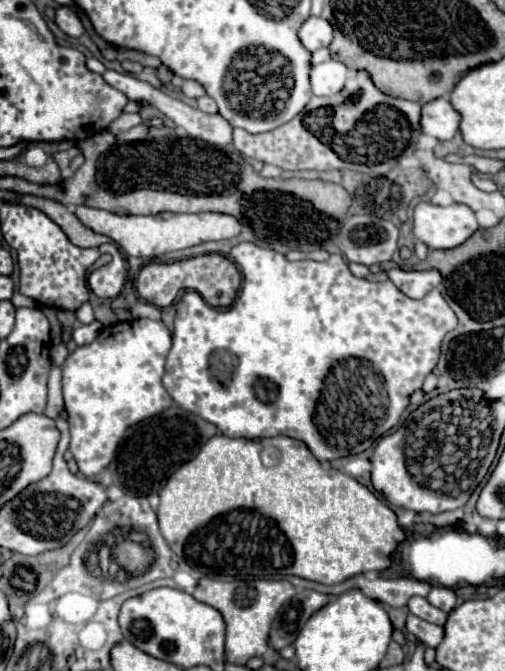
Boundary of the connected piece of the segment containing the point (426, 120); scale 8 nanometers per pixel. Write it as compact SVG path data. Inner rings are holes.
M448 96L422 104L420 128L424 134L430 134L438 140L450 140L458 132L458 122L460 118L458 114L454 114Z

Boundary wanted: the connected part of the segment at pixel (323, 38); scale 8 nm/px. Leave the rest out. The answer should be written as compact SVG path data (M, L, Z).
M310 16L298 30L298 38L304 44L306 50L314 52L318 48L330 46L332 42L332 26L330 22L326 22L324 18L318 16Z

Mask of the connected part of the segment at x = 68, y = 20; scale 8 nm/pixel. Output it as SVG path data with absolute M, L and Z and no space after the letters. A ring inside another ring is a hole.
M60 6L56 10L56 24L60 26L62 32L66 32L68 36L80 36L84 32L78 16L68 8L68 6Z

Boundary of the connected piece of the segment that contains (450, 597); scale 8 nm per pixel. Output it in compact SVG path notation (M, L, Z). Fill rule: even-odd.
M434 586L428 594L428 602L440 608L442 612L452 612L456 606L456 592L446 586Z

